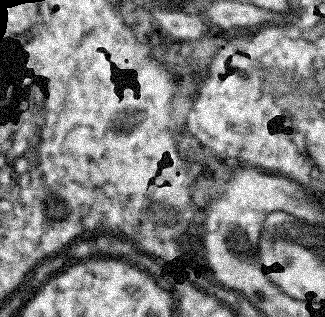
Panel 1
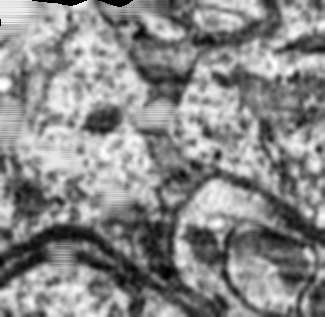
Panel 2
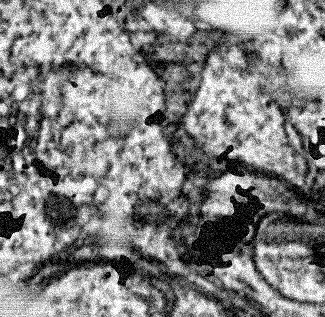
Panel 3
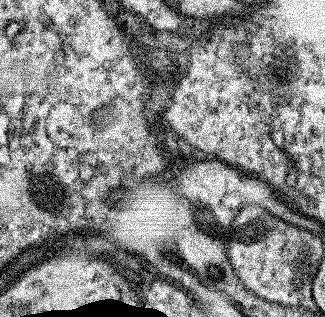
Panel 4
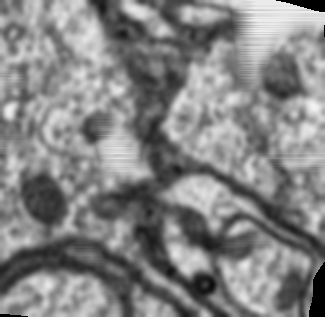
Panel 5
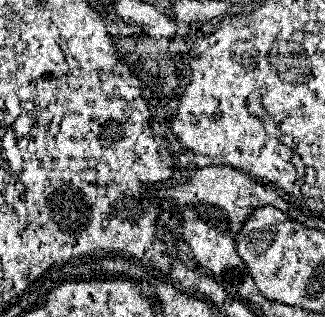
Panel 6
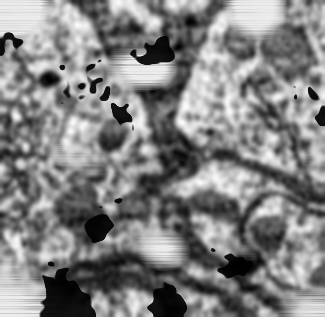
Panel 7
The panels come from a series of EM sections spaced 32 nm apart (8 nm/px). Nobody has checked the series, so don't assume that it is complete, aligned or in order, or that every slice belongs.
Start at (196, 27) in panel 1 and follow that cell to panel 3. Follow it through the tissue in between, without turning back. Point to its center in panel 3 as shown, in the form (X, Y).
(163, 22)

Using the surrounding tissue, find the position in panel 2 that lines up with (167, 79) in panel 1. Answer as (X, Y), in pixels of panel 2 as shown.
(149, 81)

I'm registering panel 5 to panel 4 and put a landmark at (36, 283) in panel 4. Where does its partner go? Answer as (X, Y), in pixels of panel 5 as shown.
(26, 289)

